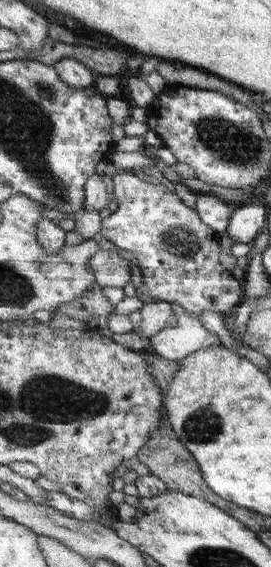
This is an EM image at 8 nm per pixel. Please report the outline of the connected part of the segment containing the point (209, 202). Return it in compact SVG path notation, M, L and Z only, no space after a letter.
M196 194L196 211L215 232L228 232L233 205L215 195Z

